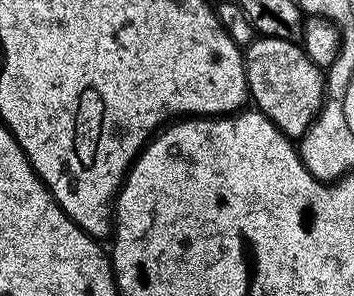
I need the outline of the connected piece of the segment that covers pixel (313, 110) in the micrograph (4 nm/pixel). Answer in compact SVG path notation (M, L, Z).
M274 40L272 45L277 53L259 45L252 50L253 57L251 53L245 70L249 97L261 108L258 109L260 116L268 124L290 139L301 139L321 111L322 101L325 100L326 74L308 57L300 44Z

